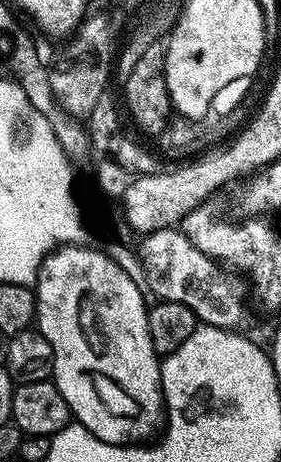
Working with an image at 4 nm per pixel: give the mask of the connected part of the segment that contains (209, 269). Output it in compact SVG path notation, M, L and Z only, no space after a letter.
M178 227L162 228L146 233L137 245L137 257L143 268L146 287L150 295L159 300L181 302L193 310L200 325L228 330L242 329L247 320L247 304L243 301L243 288L236 277L218 260L209 258L189 242L189 238Z

